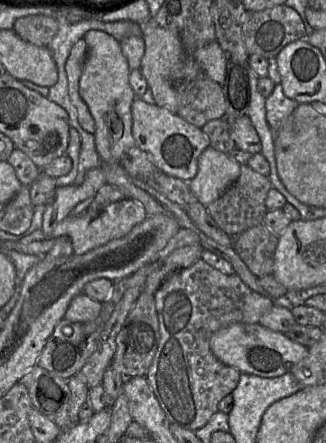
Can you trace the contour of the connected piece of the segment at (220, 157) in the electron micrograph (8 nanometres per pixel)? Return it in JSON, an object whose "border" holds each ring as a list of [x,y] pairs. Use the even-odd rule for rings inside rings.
{"border":[[[211,147],[198,159],[196,176],[187,181],[193,194],[204,206],[217,200],[239,177],[241,165],[228,153]]]}

